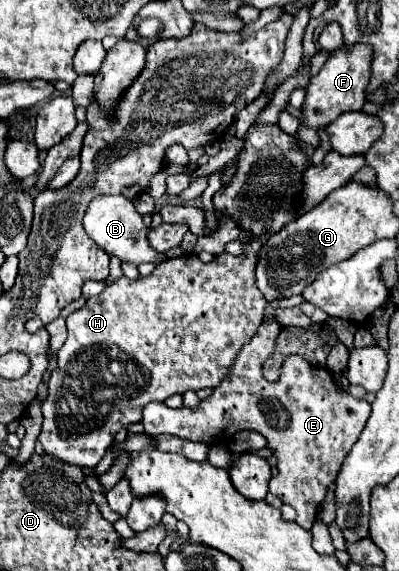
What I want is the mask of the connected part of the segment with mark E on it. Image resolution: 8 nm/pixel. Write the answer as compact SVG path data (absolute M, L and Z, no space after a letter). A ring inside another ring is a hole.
M265 319L253 339L241 347L241 353L237 353L237 363L233 363L229 377L225 377L225 381L199 403L197 411L185 407L169 409L165 403L149 403L143 409L141 423L147 435L169 433L207 445L227 445L229 439L243 429L261 433L279 459L279 475L271 479L269 491L279 495L283 503L295 507L295 521L301 527L311 529L327 487L337 479L345 455L369 419L371 405L365 399L355 399L349 393L343 393L327 369L317 369L297 355L283 361L281 377L277 381L267 381L261 375L261 365L273 353L279 331L281 325L277 325L277 321Z

